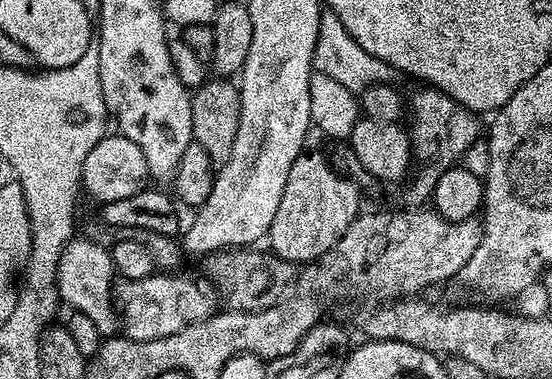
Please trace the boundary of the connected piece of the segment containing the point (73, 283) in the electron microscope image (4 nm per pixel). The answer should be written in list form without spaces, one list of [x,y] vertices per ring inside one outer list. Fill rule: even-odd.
[[[75,238],[66,245],[60,256],[58,267],[58,299],[77,315],[86,316],[96,326],[99,337],[109,338],[119,331],[118,310],[114,306],[114,285],[116,273],[107,245],[94,240]]]

